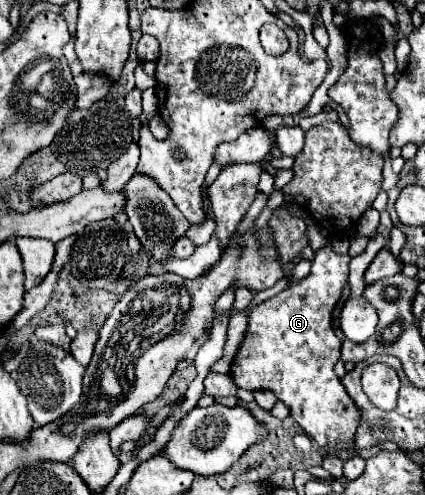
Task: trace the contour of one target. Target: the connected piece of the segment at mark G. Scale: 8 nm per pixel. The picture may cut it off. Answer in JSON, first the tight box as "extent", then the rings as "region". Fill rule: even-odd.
{"extent":[232,246,362,450],"region":[[[324,246],[314,252],[312,270],[306,278],[290,284],[286,290],[276,294],[274,298],[258,304],[250,312],[248,326],[234,362],[232,362],[232,380],[244,390],[270,390],[292,410],[292,418],[304,428],[304,432],[318,442],[322,448],[334,450],[352,450],[356,428],[360,426],[362,412],[360,406],[348,396],[340,378],[334,372],[334,364],[340,358],[340,340],[332,328],[332,310],[340,298],[340,292],[348,280],[348,254],[336,254],[332,246]]]}

